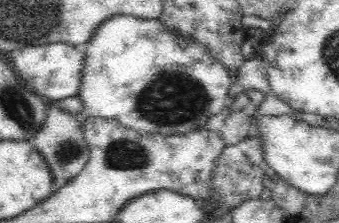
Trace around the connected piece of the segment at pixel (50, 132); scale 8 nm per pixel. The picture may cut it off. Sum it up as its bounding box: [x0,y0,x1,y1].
[35,102,90,191]

